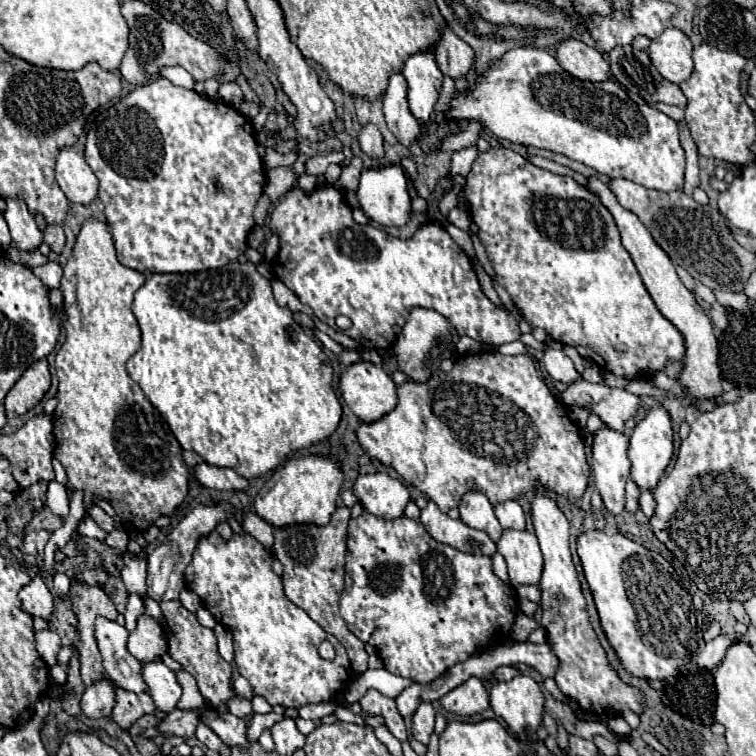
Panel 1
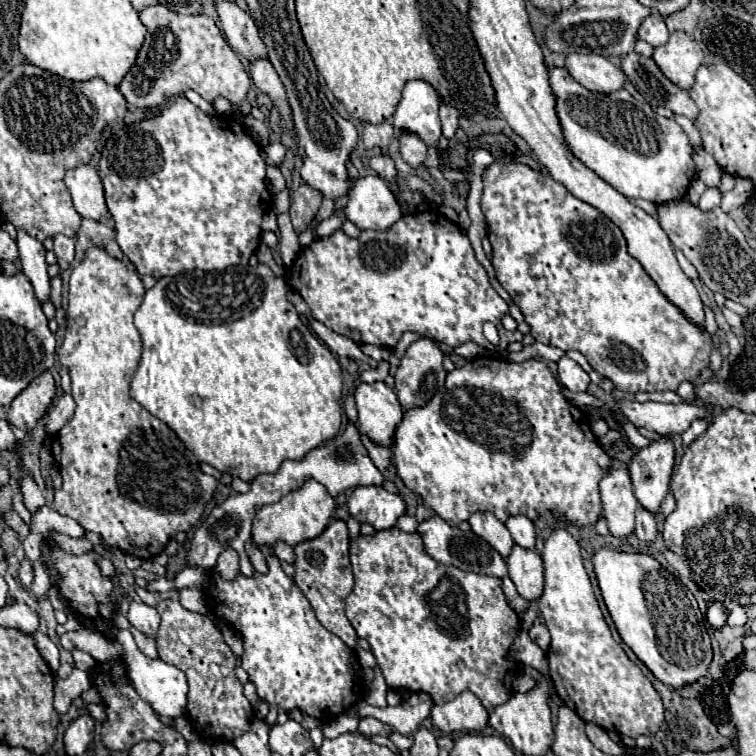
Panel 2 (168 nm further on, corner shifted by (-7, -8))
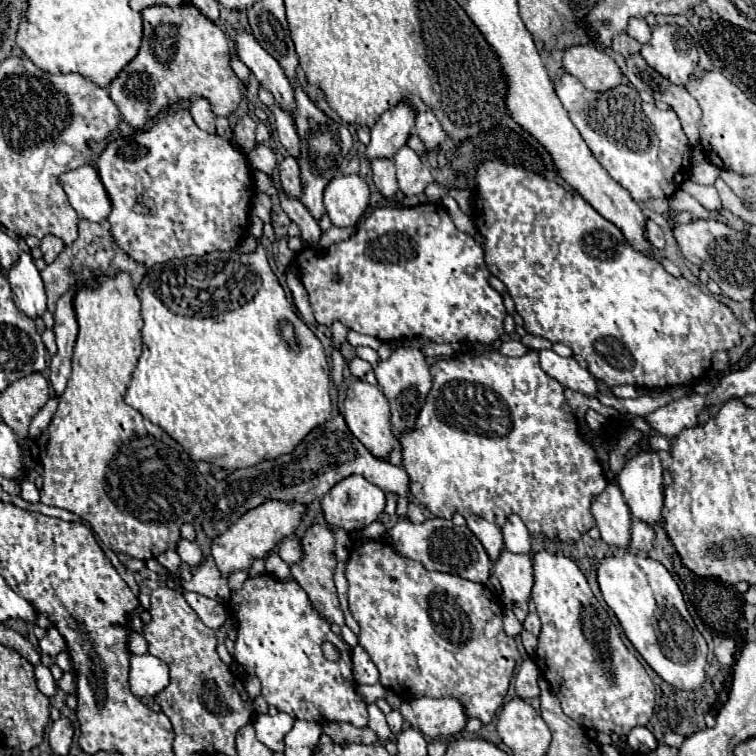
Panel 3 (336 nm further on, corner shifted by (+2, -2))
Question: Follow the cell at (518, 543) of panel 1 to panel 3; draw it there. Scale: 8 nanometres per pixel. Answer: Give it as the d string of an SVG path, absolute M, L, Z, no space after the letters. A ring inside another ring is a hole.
M505 549L495 561L493 571L503 587L501 601L505 605L519 605L529 599L533 587L533 567L529 555L515 555Z

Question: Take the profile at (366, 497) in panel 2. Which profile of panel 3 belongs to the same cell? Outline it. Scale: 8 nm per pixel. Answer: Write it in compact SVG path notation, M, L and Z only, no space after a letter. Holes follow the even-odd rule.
M349 475L343 481L339 481L321 499L321 509L323 509L325 521L333 529L345 529L347 533L351 533L351 531L359 531L359 529L367 527L369 523L377 521L383 515L383 509L385 509L385 493L377 485L369 483L363 475Z

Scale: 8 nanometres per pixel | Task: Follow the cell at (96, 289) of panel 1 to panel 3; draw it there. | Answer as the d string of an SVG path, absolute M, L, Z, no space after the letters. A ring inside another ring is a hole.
M117 273L115 277L103 275L99 277L99 289L87 289L87 285L83 285L83 289L75 293L75 313L79 335L73 353L73 371L49 427L35 439L43 467L41 503L79 515L111 551L149 561L177 547L181 525L193 521L201 511L199 499L205 499L207 483L177 441L169 435L167 443L155 441L155 437L147 433L141 413L123 401L143 345L143 321L131 277L127 273Z

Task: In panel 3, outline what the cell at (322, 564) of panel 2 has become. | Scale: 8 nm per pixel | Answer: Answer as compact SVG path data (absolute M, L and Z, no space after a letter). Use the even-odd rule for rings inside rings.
M311 525L305 533L305 537L301 539L303 543L303 551L305 557L303 561L299 561L297 565L291 567L291 575L293 579L307 591L313 607L329 621L329 623L337 623L337 625L345 625L343 613L339 609L339 599L337 599L337 591L335 591L335 583L333 583L333 571L335 571L335 539L333 533L327 525Z

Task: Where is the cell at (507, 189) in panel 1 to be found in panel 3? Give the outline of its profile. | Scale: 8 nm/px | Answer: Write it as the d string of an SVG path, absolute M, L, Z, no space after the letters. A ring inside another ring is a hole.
M485 161L483 165L479 165L477 169L477 199L475 199L475 213L473 213L473 221L475 227L479 229L479 233L485 239L485 263L489 267L489 271L501 279L505 283L505 287L509 289L511 299L515 301L517 313L523 317L525 321L525 329L531 335L537 337L545 337L551 343L563 343L569 345L573 349L575 355L583 357L589 365L589 371L595 379L603 381L609 387L615 385L635 385L639 389L669 389L673 385L695 385L711 367L711 357L715 351L729 351L731 347L735 347L741 341L741 321L735 317L735 313L721 303L715 295L709 295L701 289L701 285L689 283L685 277L673 277L669 275L663 265L651 257L645 255L643 251L635 249L621 233L619 227L615 227L613 223L609 223L605 217L601 217L581 195L571 193L567 189L563 189L561 185L543 179L537 173L525 171L521 167L513 167L513 165L505 165L499 161Z

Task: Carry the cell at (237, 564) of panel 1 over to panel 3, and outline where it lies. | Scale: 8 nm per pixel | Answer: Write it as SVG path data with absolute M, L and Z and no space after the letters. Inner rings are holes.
M267 573L249 577L239 591L231 593L229 609L237 617L239 631L233 659L247 673L261 679L261 695L269 705L293 719L315 723L345 721L355 727L367 727L367 703L353 679L351 647L331 631L297 581L281 581ZM323 641L331 641L341 651L341 661L333 663L323 657Z

